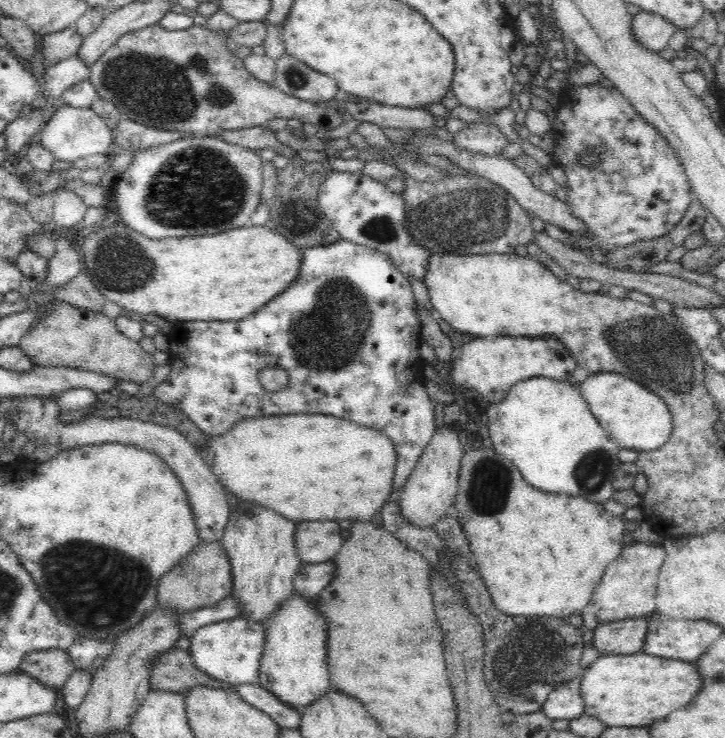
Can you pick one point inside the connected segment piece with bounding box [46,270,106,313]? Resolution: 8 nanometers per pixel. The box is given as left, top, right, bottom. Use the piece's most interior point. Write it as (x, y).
(79, 292)

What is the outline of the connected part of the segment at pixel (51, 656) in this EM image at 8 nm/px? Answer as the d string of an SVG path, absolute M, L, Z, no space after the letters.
M62 650L30 652L24 656L19 669L41 686L53 690L61 689L75 671L68 654Z

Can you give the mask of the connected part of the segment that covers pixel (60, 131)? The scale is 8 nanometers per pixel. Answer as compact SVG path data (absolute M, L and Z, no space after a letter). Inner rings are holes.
M57 106L55 113L45 122L40 132L40 145L46 148L56 161L74 164L82 158L96 154L110 154L113 137L104 119L91 107L76 108Z

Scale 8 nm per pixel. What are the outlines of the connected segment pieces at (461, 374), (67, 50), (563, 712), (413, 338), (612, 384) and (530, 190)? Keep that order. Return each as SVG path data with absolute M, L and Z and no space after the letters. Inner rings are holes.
M553 336L473 337L459 348L455 358L450 362L448 377L444 380L454 388L474 388L482 394L484 400L497 403L506 398L508 391L518 381L532 377L548 377L566 382L577 367L577 360L569 348Z
M71 26L60 32L40 36L37 50L42 54L44 68L76 55L83 39Z
M581 677L566 682L552 690L542 706L544 715L550 720L572 720L582 716L584 701L580 693Z
M338 240L327 245L316 245L312 248L302 248L300 250L302 262L300 262L299 276L288 286L280 296L272 298L264 308L256 310L252 314L242 318L242 320L211 320L206 321L177 321L174 322L171 330L166 334L169 342L169 358L171 368L166 380L154 386L152 395L176 412L186 416L198 429L211 436L220 436L222 432L230 429L235 423L241 422L243 418L256 418L258 416L278 416L278 415L301 415L301 414L321 414L335 416L342 420L354 422L364 428L376 429L380 433L386 434L388 439L394 443L396 451L396 464L394 464L394 478L392 478L392 490L402 490L402 486L414 467L418 464L424 447L430 442L435 433L434 410L432 401L426 391L424 391L424 379L422 371L427 365L418 357L418 346L423 342L420 337L420 327L418 327L418 317L414 313L416 303L410 282L403 272L400 272L390 257L377 250L354 244L348 240ZM266 367L280 367L288 371L288 384L279 391L270 392L259 382L259 372Z
M592 372L578 389L597 418L599 426L623 449L648 452L664 446L672 434L672 413L668 405L648 387L617 372Z
M416 136L411 144L416 146L423 155L435 154L445 156L452 163L457 164L459 168L466 169L470 173L474 173L478 178L488 180L491 184L496 184L499 188L512 195L522 209L541 218L544 223L550 223L558 228L563 228L563 230L567 230L571 234L576 234L576 232L580 234L580 232L586 230L583 222L572 215L566 202L560 201L554 195L538 190L536 186L532 185L532 180L530 180L529 176L509 159L498 156L483 156L482 154L459 150L452 142L444 142L444 140L440 140L440 138L434 136Z

